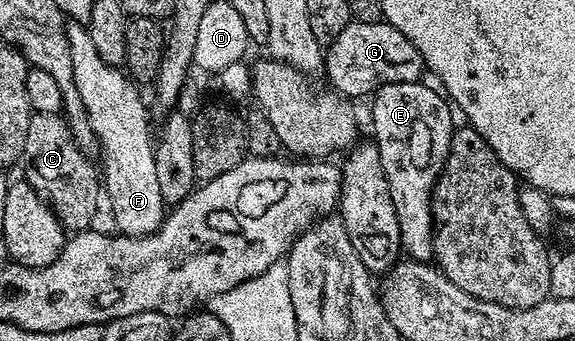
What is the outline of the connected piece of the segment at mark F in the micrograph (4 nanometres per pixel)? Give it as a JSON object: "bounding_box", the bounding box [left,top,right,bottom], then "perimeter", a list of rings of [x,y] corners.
{"bounding_box":[67,26,165,235],"perimeter":[[[68,26],[67,36],[73,57],[75,84],[101,151],[103,147],[105,195],[111,198],[114,230],[125,235],[152,235],[163,223],[165,204],[161,197],[161,185],[157,185],[151,123],[147,120],[147,107],[139,96],[140,88],[120,68],[111,67],[101,59],[101,53],[97,53],[97,45],[93,45],[91,32],[86,26]]]}

